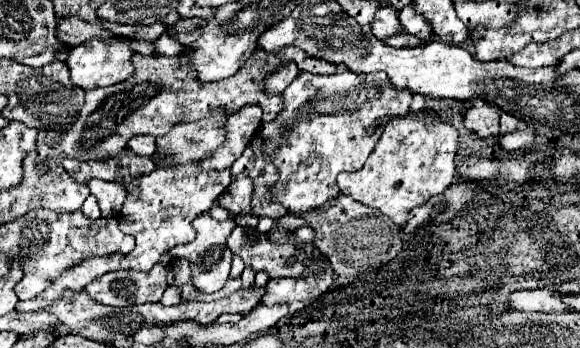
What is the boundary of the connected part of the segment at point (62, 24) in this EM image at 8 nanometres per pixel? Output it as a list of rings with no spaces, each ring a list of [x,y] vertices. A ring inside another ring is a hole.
[[[66,17],[66,19],[58,19],[58,31],[56,37],[60,37],[64,43],[68,43],[70,47],[84,43],[92,37],[100,37],[100,39],[112,39],[116,37],[114,33],[102,29],[100,25],[90,25],[78,17]]]

